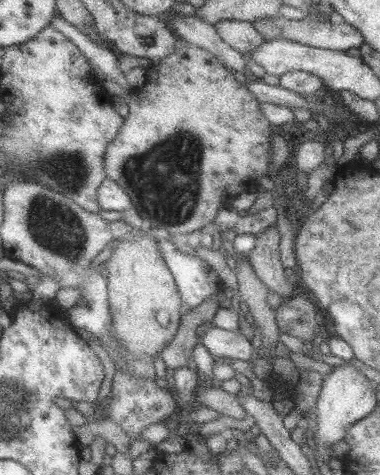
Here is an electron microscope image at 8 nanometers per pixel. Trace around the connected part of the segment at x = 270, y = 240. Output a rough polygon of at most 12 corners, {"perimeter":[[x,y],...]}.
{"perimeter":[[277,224],[257,235],[248,252],[257,278],[280,298],[297,287],[286,279]]}

